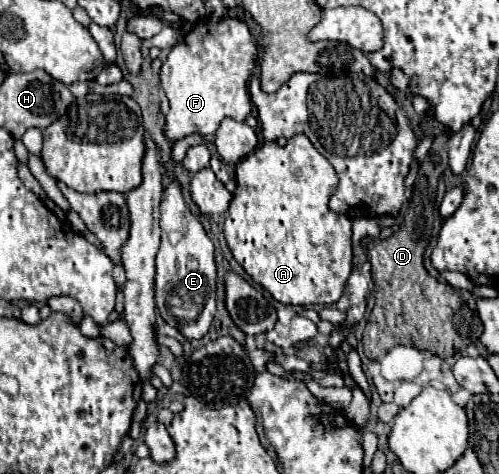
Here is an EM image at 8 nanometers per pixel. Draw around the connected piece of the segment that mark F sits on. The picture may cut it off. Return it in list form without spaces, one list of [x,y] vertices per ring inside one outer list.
[[[203,18],[195,28],[171,48],[161,66],[161,84],[169,100],[163,134],[169,142],[183,140],[189,134],[215,134],[223,118],[243,122],[251,112],[247,80],[255,68],[257,46],[245,22],[223,18],[219,24]]]

